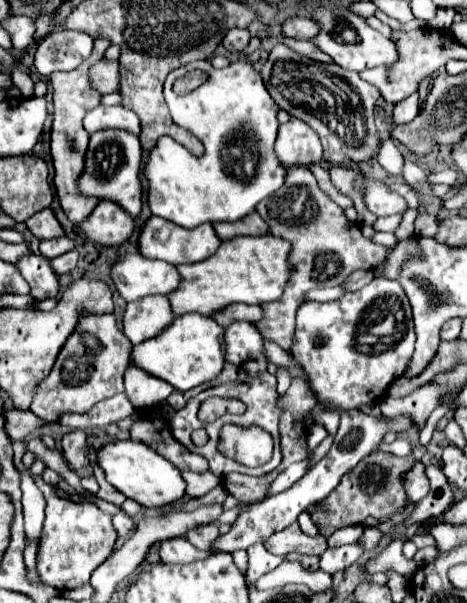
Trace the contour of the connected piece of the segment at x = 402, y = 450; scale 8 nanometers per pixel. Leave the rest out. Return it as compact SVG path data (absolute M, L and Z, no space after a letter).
M397 438L393 444L381 442L381 444L379 444L379 450L383 450L383 452L393 452L393 454L397 454L397 456L407 456L407 454L411 452L411 446L409 446L407 440Z

